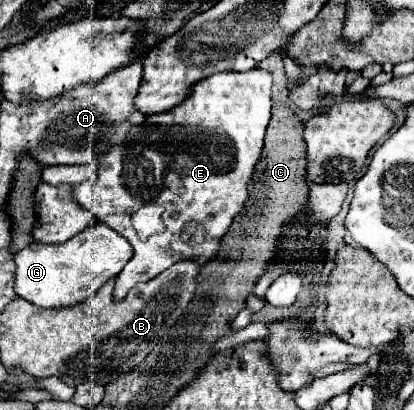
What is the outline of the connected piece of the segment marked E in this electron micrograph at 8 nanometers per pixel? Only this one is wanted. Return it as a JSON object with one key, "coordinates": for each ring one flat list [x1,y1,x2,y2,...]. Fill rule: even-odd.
{"coordinates":[[260,66,244,74,214,74,196,84,180,106,164,114,148,116,142,126,130,130,126,144,114,146,110,154,104,154,98,164,98,180,94,182,92,192,88,192,88,184,74,186,74,198,88,208,98,222,114,228,134,248,134,256,116,278,114,300,122,300,136,282,148,282,180,260,194,260,204,266,208,260,216,258,222,236,248,200,248,184,260,160,264,134,270,122,270,88,272,74],[152,150,172,158,172,162,164,166,164,172,152,166]]}

